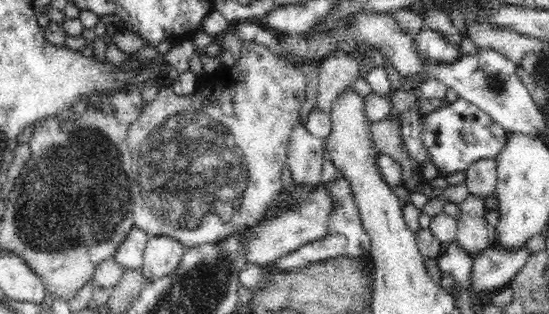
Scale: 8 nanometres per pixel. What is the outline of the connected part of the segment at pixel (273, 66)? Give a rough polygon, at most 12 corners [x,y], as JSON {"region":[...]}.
{"region":[[238,61],[130,127],[133,223],[185,248],[259,225],[306,101]]}

